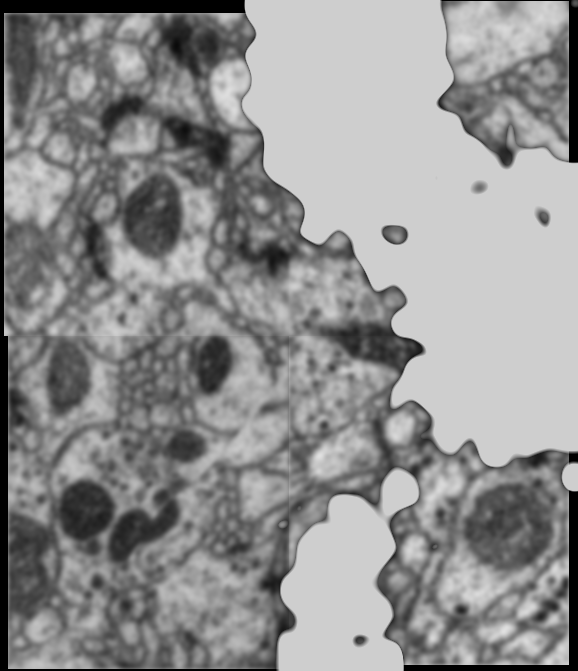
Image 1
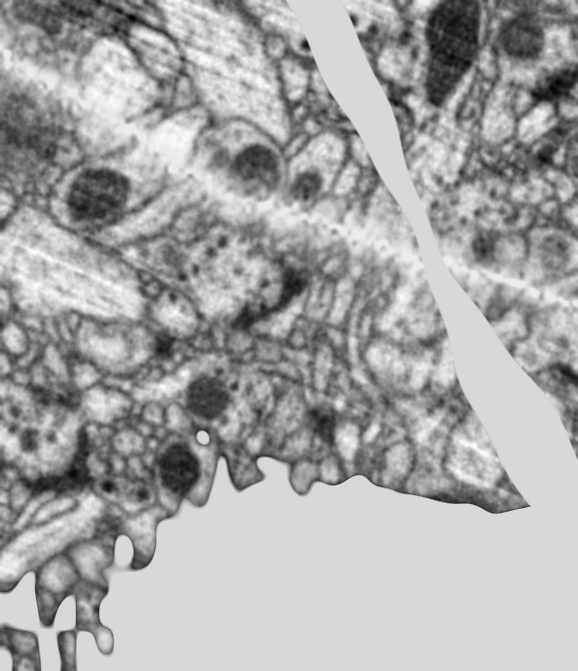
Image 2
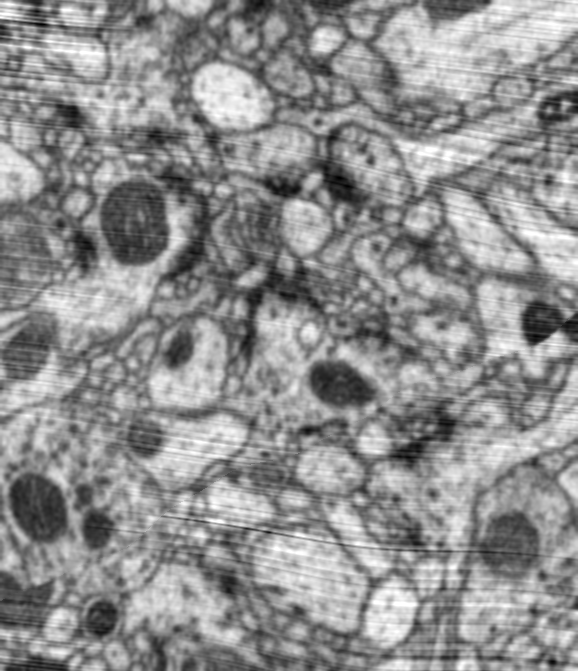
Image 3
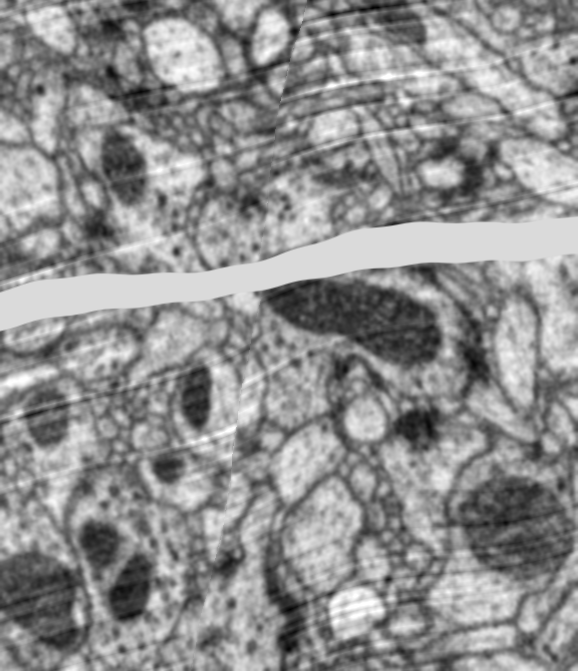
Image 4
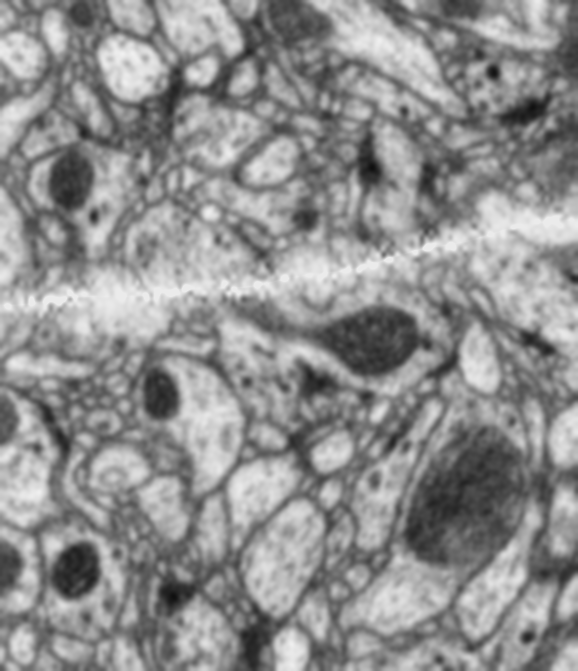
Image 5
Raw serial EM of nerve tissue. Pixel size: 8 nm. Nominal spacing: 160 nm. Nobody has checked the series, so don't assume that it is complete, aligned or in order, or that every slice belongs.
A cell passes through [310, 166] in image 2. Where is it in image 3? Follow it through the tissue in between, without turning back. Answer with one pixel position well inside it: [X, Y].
[306, 228]

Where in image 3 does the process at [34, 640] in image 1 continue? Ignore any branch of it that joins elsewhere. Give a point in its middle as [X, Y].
[65, 623]

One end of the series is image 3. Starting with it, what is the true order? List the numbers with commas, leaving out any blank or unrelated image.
3, 1, 4, 5, 2

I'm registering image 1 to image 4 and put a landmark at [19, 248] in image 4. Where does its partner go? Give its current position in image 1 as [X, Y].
[24, 258]

